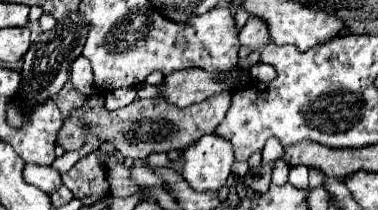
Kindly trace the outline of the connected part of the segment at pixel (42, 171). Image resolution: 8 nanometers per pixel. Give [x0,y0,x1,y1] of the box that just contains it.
[23,163,61,193]

